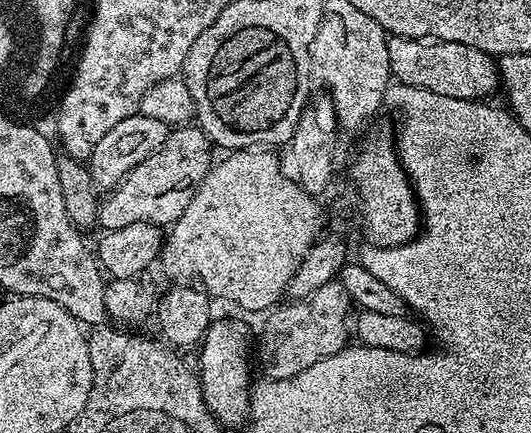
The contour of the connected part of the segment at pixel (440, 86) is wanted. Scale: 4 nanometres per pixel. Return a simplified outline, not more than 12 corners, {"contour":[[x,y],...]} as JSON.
{"contour":[[389,36],[399,84],[474,101],[501,88],[493,54]]}

